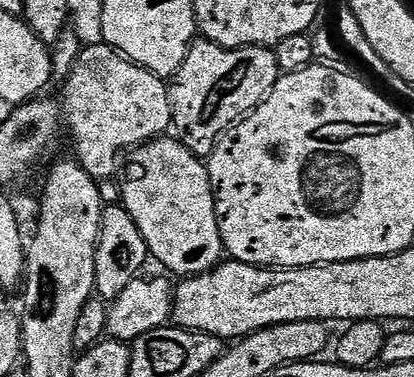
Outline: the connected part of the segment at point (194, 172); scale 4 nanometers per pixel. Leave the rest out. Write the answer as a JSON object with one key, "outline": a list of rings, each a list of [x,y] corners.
{"outline":[[[173,136],[137,147],[130,158],[119,178],[120,205],[139,224],[150,255],[158,258],[170,275],[202,274],[216,268],[222,261],[223,247],[208,165]]]}

